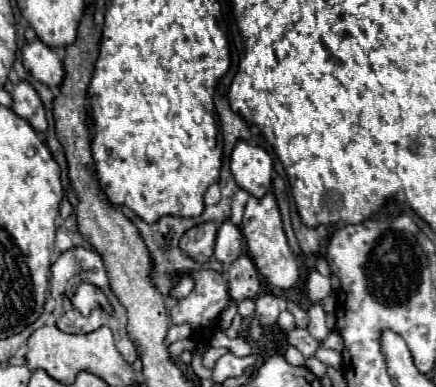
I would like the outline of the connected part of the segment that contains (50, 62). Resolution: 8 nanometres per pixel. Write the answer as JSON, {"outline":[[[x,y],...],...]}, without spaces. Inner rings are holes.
{"outline":[[[38,37],[24,43],[22,63],[34,79],[46,83],[48,87],[58,87],[62,83],[64,69],[58,53],[52,47],[44,45]]]}

